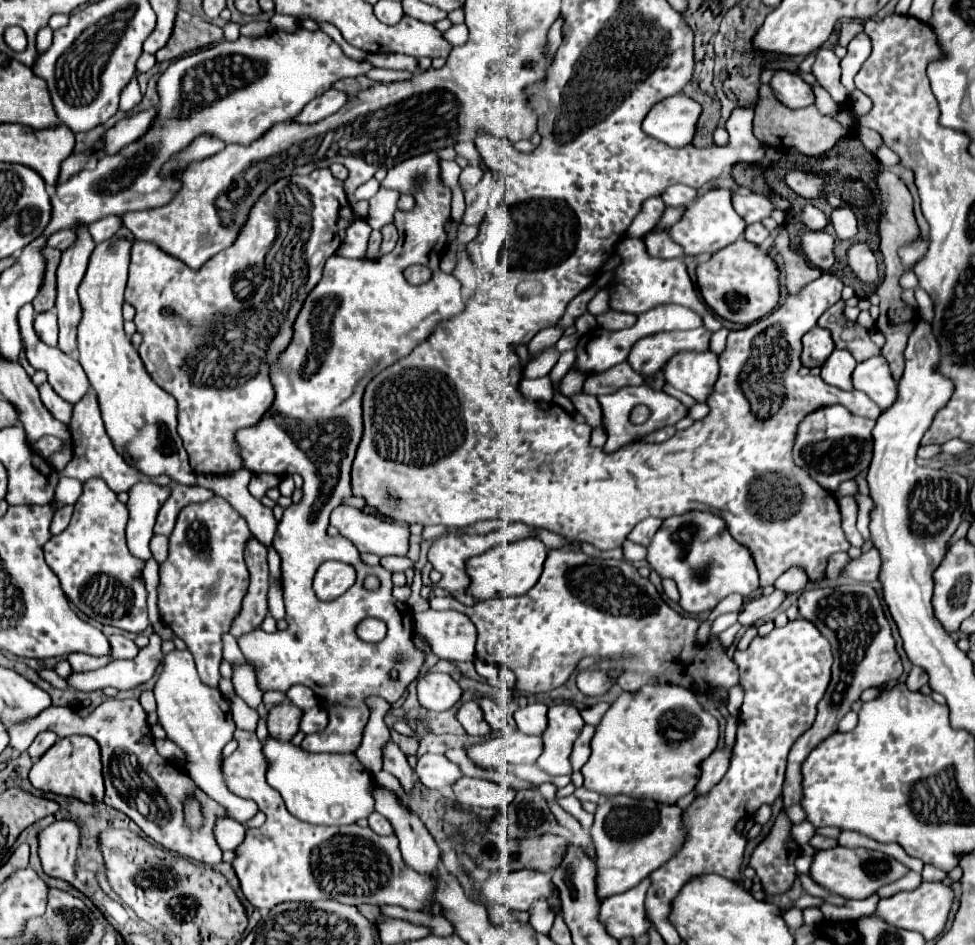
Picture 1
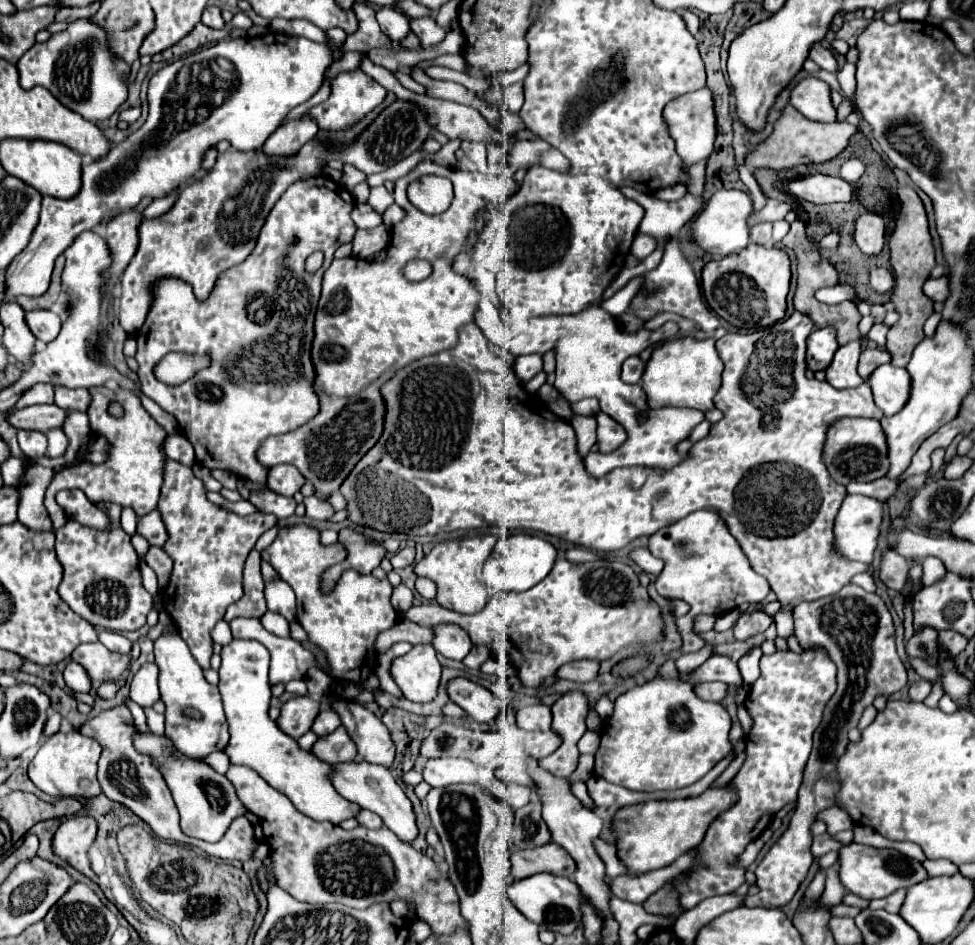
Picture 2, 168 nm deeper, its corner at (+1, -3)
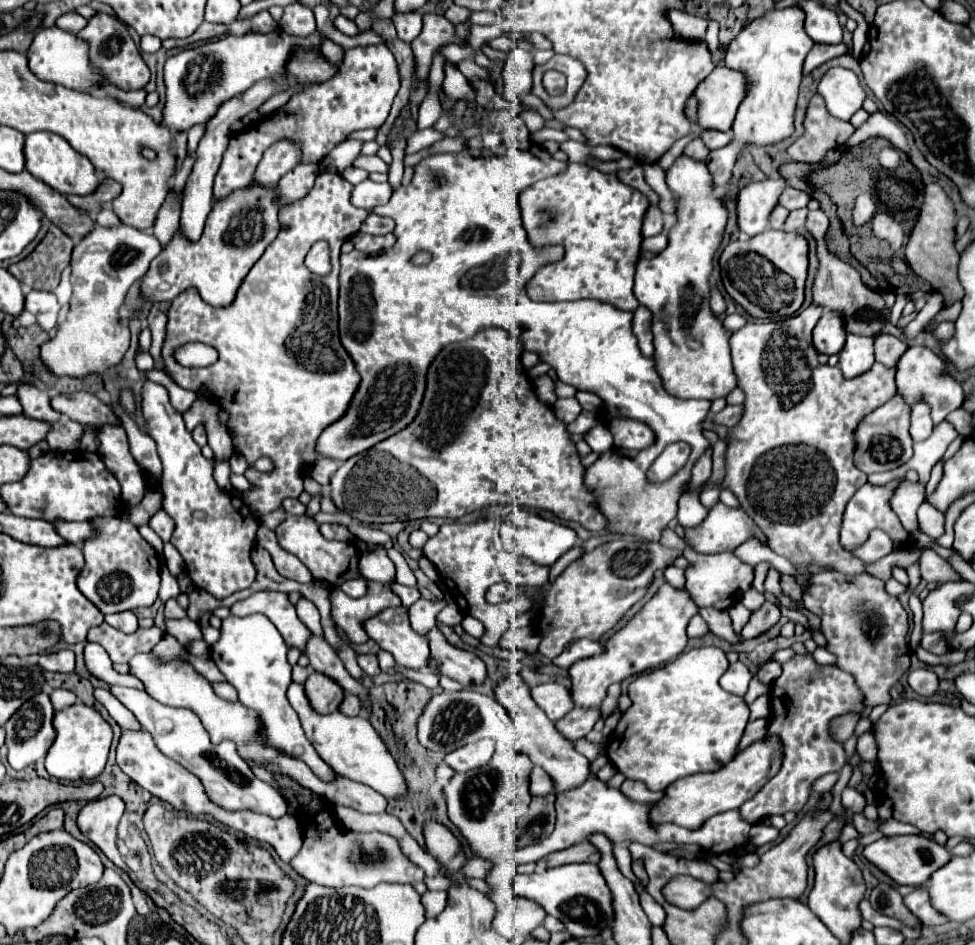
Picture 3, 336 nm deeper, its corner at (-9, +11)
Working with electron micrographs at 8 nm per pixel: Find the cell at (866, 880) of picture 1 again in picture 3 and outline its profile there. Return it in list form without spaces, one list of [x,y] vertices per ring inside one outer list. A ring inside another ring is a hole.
[[[885,836],[869,844],[863,850],[863,856],[875,866],[879,866],[897,884],[909,884],[909,886],[919,886],[919,884],[929,882],[931,874],[951,860],[949,850],[927,836],[889,836],[889,838]]]

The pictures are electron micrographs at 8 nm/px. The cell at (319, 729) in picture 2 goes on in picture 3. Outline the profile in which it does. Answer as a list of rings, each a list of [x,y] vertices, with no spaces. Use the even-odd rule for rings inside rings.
[[[347,694],[341,708],[339,708],[343,714],[347,716],[357,716],[361,712],[361,698],[355,696],[355,694]]]

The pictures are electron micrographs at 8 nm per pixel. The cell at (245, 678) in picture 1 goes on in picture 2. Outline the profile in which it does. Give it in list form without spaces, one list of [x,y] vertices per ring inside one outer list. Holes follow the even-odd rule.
[[[233,640],[229,646],[223,648],[221,652],[221,668],[219,668],[219,692],[223,696],[223,704],[225,704],[225,714],[227,714],[227,722],[229,722],[229,734],[231,740],[225,748],[225,752],[229,754],[229,760],[233,764],[243,764],[253,768],[261,778],[265,778],[265,782],[269,786],[273,786],[275,790],[283,792],[291,804],[305,816],[309,816],[311,820],[317,822],[331,822],[331,824],[341,824],[347,818],[355,818],[361,810],[361,806],[345,800],[341,794],[337,794],[337,790],[331,784],[331,776],[333,776],[333,766],[321,762],[313,752],[305,752],[297,746],[297,742],[289,736],[285,736],[275,720],[271,720],[267,716],[269,710],[269,700],[271,700],[271,684],[267,678],[269,672],[269,652],[263,644],[255,642],[255,640]]]

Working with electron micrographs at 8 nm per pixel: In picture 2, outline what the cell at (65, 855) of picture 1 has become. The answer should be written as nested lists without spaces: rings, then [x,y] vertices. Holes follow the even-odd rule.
[[[71,816],[67,818],[53,836],[53,852],[63,858],[69,866],[85,874],[89,880],[99,884],[99,876],[91,870],[87,860],[87,850],[93,844],[97,834],[97,824],[89,816]]]

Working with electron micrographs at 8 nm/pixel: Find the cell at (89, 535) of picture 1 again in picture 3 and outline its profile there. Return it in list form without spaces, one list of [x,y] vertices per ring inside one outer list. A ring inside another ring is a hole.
[[[97,518],[91,524],[99,530],[99,536],[83,544],[85,566],[77,576],[77,588],[81,594],[91,600],[103,614],[151,606],[159,592],[161,564],[153,546],[141,538],[137,526],[121,518]]]

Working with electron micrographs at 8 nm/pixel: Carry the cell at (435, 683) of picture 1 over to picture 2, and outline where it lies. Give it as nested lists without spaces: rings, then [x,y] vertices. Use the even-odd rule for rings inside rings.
[[[415,644],[415,652],[407,652],[393,660],[391,676],[411,702],[433,702],[441,682],[441,664],[431,644]]]

